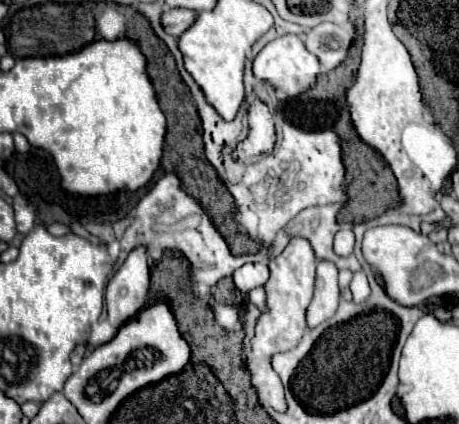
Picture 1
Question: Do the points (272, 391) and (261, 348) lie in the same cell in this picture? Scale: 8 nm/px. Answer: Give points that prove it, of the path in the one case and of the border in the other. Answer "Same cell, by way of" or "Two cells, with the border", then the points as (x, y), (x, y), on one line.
Same cell, by way of (266, 370)

